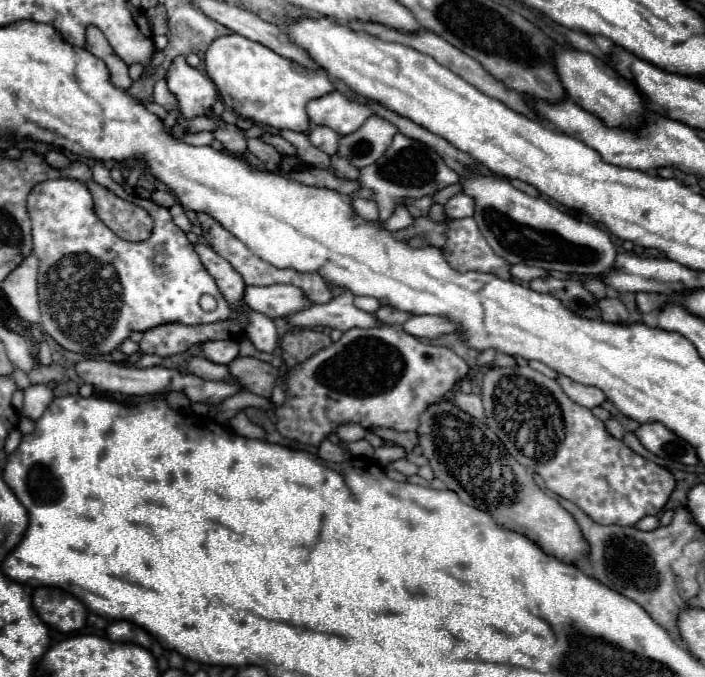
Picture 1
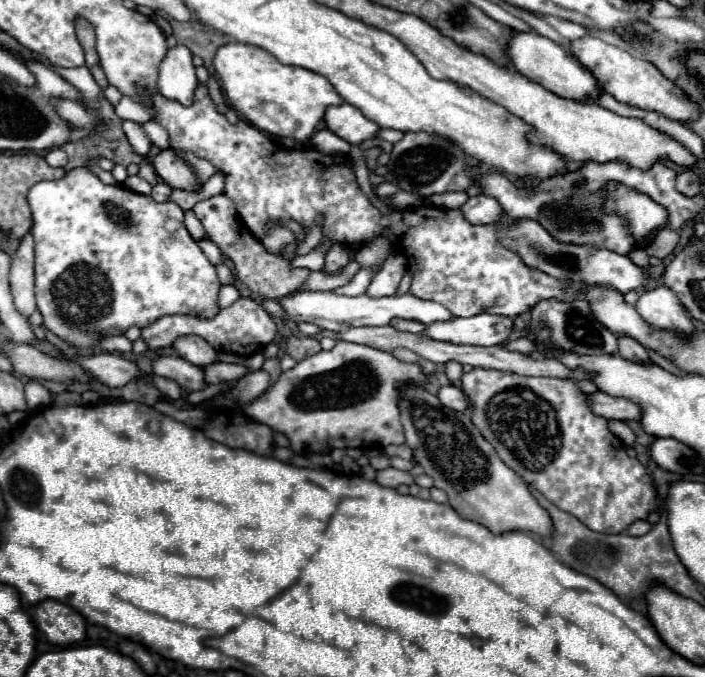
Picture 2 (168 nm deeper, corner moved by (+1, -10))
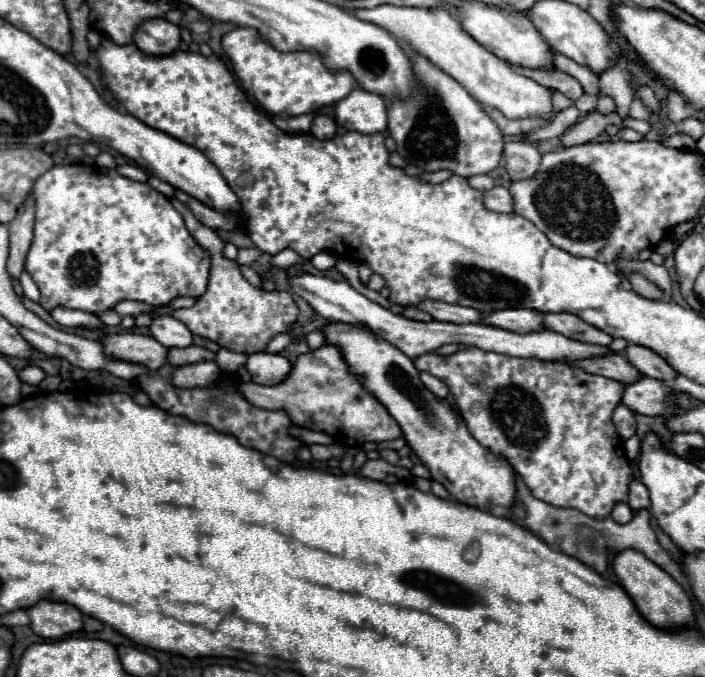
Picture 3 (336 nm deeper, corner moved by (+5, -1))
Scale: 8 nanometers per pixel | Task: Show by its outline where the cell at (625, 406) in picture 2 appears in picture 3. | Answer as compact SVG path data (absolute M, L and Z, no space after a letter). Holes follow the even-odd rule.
M645 376L639 382L625 386L621 404L637 414L665 416L669 414L669 408L665 406L665 394L669 394L669 388L661 380Z

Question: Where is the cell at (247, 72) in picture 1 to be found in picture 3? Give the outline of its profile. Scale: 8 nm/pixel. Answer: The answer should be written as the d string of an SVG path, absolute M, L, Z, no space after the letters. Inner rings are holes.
M235 28L221 40L221 48L245 92L271 116L313 114L323 106L345 98L357 84L349 72L329 72L319 54L311 52L277 52L259 38L253 28Z

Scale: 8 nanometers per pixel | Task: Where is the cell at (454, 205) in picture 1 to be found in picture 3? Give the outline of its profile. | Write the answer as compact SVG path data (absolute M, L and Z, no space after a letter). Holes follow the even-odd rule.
M495 186L491 190L485 190L483 192L483 204L487 210L493 210L493 212L511 212L513 210L511 194L503 186Z

